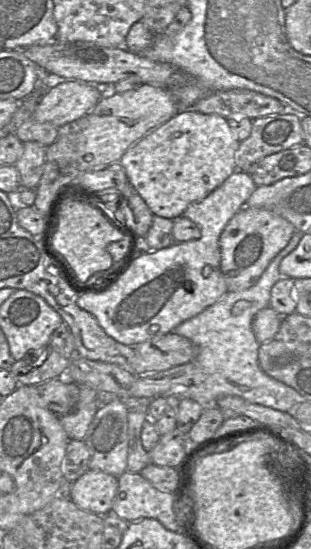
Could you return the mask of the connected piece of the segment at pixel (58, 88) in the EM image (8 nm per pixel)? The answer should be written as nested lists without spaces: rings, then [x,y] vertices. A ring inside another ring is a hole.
[[[70,79],[50,83],[33,112],[33,119],[58,128],[76,121],[92,110],[102,98],[97,85]]]

